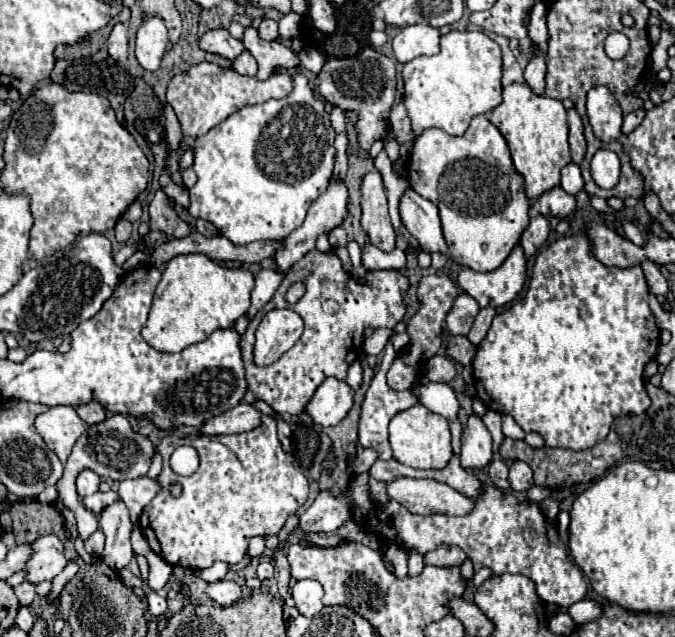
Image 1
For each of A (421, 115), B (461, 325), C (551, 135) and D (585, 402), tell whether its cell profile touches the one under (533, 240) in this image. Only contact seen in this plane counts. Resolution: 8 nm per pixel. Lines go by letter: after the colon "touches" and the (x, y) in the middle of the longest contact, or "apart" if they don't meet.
A: apart
B: apart
C: apart
D: touches (537, 251)

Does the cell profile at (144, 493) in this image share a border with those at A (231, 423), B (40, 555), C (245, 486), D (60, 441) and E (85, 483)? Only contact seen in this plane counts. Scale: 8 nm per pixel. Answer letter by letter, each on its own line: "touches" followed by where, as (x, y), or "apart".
A: apart
B: apart
C: touches (149, 501)
D: apart
E: apart

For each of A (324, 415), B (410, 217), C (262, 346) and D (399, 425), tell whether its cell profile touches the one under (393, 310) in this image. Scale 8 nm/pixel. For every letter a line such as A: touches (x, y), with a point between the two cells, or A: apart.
A: touches (319, 385)
B: apart
C: touches (288, 348)
D: apart

